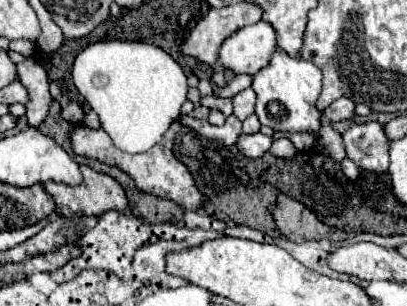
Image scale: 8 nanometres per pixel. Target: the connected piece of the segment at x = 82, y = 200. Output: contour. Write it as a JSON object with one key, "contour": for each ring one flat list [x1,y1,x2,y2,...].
{"contour":[[86,164,80,166,80,172,82,172,84,180,78,186,58,184,58,182,52,182,52,180,44,184,44,190,54,198,56,208,58,208,58,212,62,212,62,216,102,216,108,210,124,212,128,208,128,198,124,194,124,188,114,178,110,178,108,174,96,172]]}

